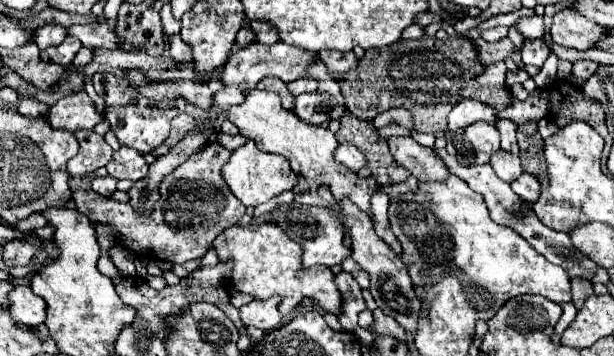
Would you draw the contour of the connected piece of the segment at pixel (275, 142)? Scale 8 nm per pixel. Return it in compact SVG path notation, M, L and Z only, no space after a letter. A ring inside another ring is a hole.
M248 89L244 91L246 99L240 105L232 105L228 109L222 109L220 115L234 123L240 131L240 135L256 141L258 149L264 153L278 153L286 157L292 165L292 171L300 175L300 181L294 189L294 199L304 205L318 205L318 207L328 207L328 209L340 209L342 197L350 199L360 211L364 211L370 219L374 219L370 197L380 191L380 183L372 177L358 177L358 173L346 169L340 165L334 157L334 151L338 147L338 141L334 133L330 133L326 127L316 127L300 121L296 115L286 111L280 103L280 97L270 91L258 91L258 89ZM320 187L330 187L336 203L328 203L318 195Z

